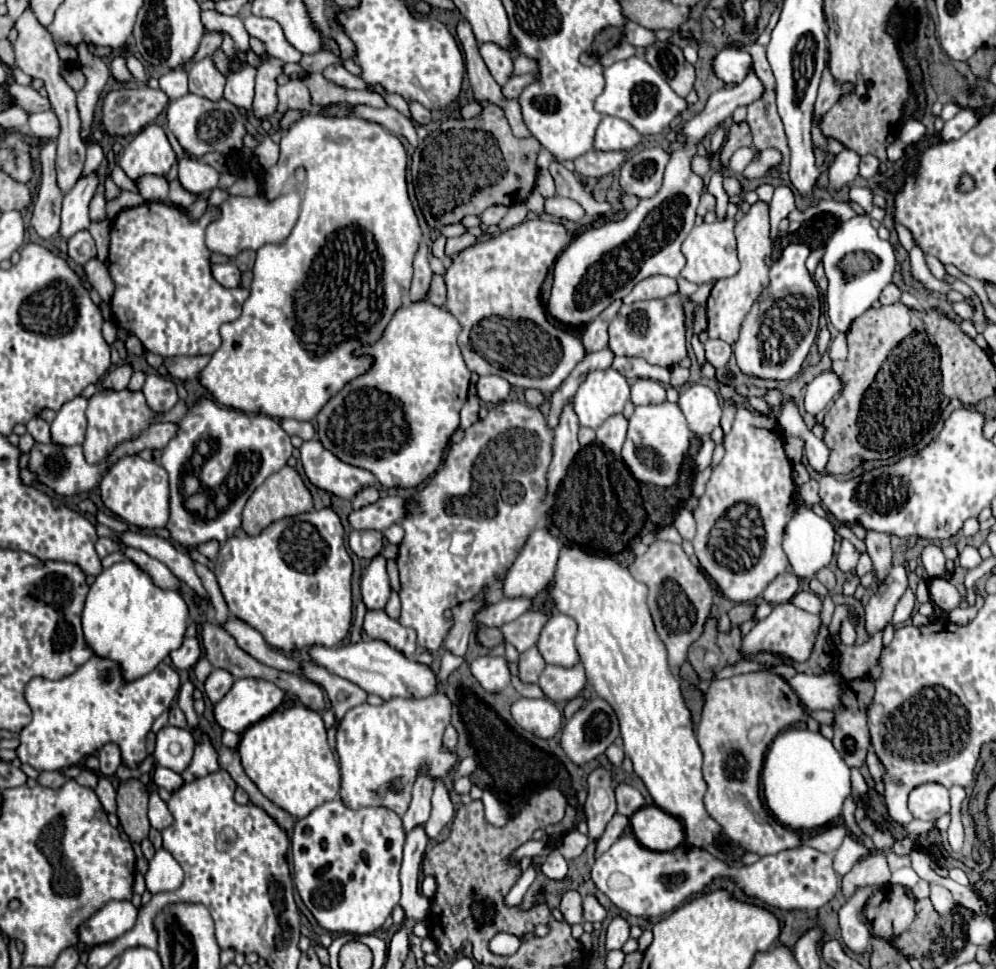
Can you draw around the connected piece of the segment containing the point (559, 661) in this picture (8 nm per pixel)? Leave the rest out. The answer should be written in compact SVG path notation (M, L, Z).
M553 613L537 641L537 649L543 655L545 663L561 665L561 667L573 667L579 663L579 655L575 649L575 633L577 625L571 617L563 613Z

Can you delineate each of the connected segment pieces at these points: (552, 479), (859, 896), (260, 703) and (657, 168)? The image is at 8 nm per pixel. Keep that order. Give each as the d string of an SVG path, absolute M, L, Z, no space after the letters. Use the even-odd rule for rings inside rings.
M567 405L561 413L559 425L553 431L553 459L547 471L547 497L555 495L559 489L569 463L573 461L575 453L579 451L579 441L577 441L577 431L579 431L579 421L571 405Z
M865 885L865 887L857 889L857 893L839 911L843 941L855 953L863 953L869 945L869 929L857 919L857 911L869 901L869 897L871 897L871 893L875 893L875 889L879 889L879 885Z
M235 679L227 695L213 707L221 729L243 733L263 717L271 715L283 701L283 689L263 679Z
M661 147L643 149L631 155L621 167L621 189L637 197L653 197L661 189L663 171L669 161L669 153Z

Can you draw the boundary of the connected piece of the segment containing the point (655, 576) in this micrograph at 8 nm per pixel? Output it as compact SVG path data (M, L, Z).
M661 539L649 545L649 551L637 557L629 565L629 571L637 581L649 587L649 609L651 609L657 633L669 651L669 665L679 667L687 659L689 645L695 639L699 639L705 619L711 613L713 589L705 573L689 561L681 545L661 541Z

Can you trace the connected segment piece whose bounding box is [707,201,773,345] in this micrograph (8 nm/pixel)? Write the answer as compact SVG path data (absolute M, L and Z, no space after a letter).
M759 201L751 207L751 211L735 225L735 237L737 237L737 251L741 269L735 277L719 279L709 295L707 301L707 317L709 317L709 337L711 339L723 339L729 345L733 345L739 337L739 329L743 319L747 317L751 305L755 303L755 297L763 293L767 287L767 269L771 267L771 239L769 239L769 211L767 203Z

